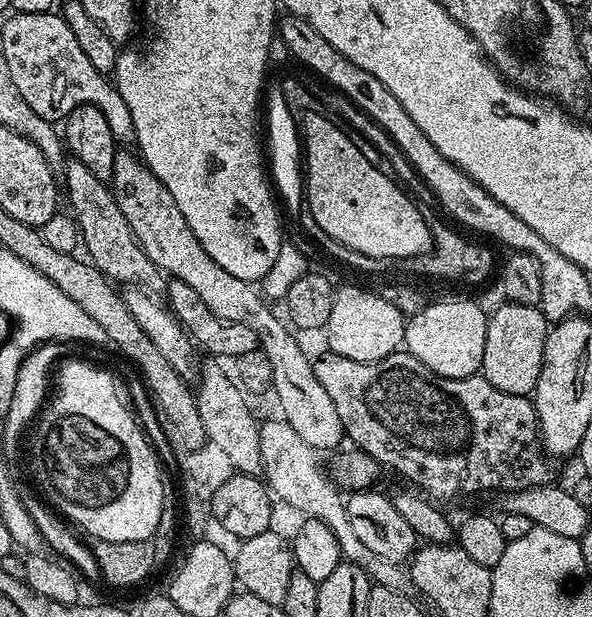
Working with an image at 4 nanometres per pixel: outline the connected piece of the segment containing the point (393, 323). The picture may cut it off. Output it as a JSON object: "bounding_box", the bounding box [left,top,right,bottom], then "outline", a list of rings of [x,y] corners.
{"bounding_box":[324,285,407,361],"outline":[[[346,285],[337,290],[332,303],[332,315],[328,315],[328,323],[324,330],[325,348],[336,355],[344,355],[344,359],[357,361],[379,361],[388,355],[399,352],[406,335],[407,318],[387,300],[382,299],[378,291],[369,293],[366,289],[357,289],[354,285]]]}

